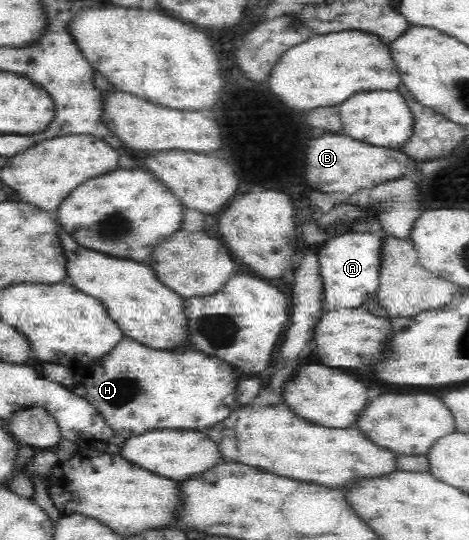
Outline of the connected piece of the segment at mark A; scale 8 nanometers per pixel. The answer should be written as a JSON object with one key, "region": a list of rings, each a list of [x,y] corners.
{"region":[[[343,232],[343,235],[329,237],[317,246],[317,251],[314,251],[317,256],[317,275],[327,309],[360,307],[366,296],[375,292],[379,283],[380,245],[381,239],[371,233]]]}

